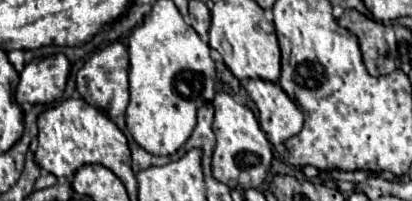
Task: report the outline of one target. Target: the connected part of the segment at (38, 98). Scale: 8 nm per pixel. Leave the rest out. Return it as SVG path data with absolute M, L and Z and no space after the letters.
M64 53L30 61L20 73L16 87L18 103L52 103L64 93L70 61Z

